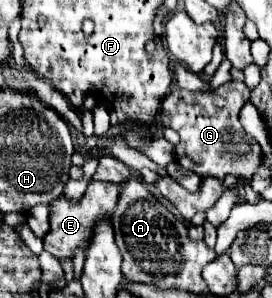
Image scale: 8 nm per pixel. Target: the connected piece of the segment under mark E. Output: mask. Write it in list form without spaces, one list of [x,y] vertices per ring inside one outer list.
[[[90,180],[88,190],[84,198],[78,204],[68,202],[64,196],[56,200],[54,206],[50,206],[50,232],[44,236],[44,250],[48,250],[54,258],[72,258],[74,248],[88,246],[88,238],[92,238],[92,228],[96,226],[96,220],[108,212],[112,214],[116,210],[116,200],[118,200],[120,186],[112,182],[98,182]]]

